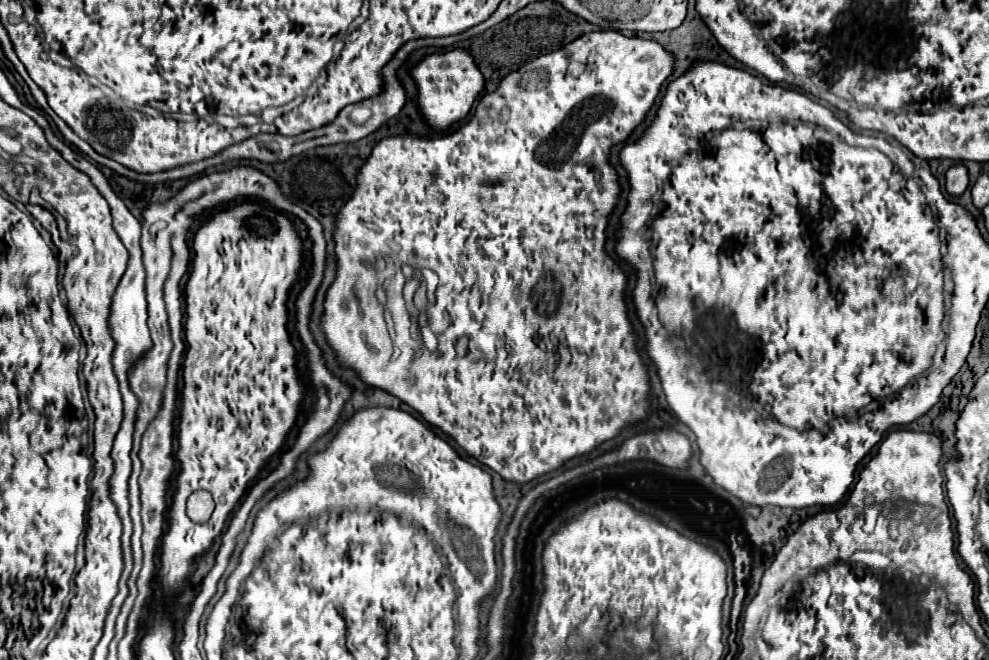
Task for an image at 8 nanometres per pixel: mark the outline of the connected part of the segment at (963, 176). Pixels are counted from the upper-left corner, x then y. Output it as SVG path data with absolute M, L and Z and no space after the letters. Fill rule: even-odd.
M956 163L946 171L946 189L952 195L962 195L968 187L968 169L962 163Z

